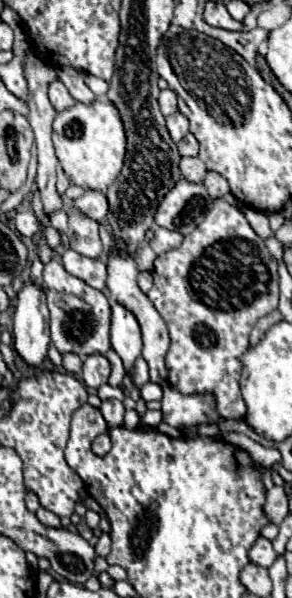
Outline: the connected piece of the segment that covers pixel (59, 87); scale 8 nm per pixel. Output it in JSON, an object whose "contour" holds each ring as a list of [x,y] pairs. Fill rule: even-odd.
{"contour":[[[54,80],[54,82],[50,84],[50,102],[52,102],[52,106],[60,112],[60,110],[70,108],[76,100],[68,94],[66,86],[64,86],[60,80]]]}

